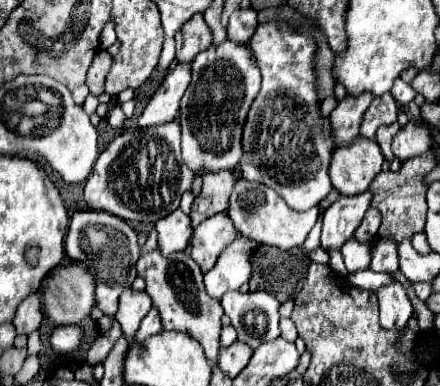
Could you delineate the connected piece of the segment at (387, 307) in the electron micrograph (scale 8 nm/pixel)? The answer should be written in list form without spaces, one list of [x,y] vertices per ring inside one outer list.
[[[400,283],[376,291],[380,301],[380,325],[386,331],[402,331],[414,313],[406,289]]]

